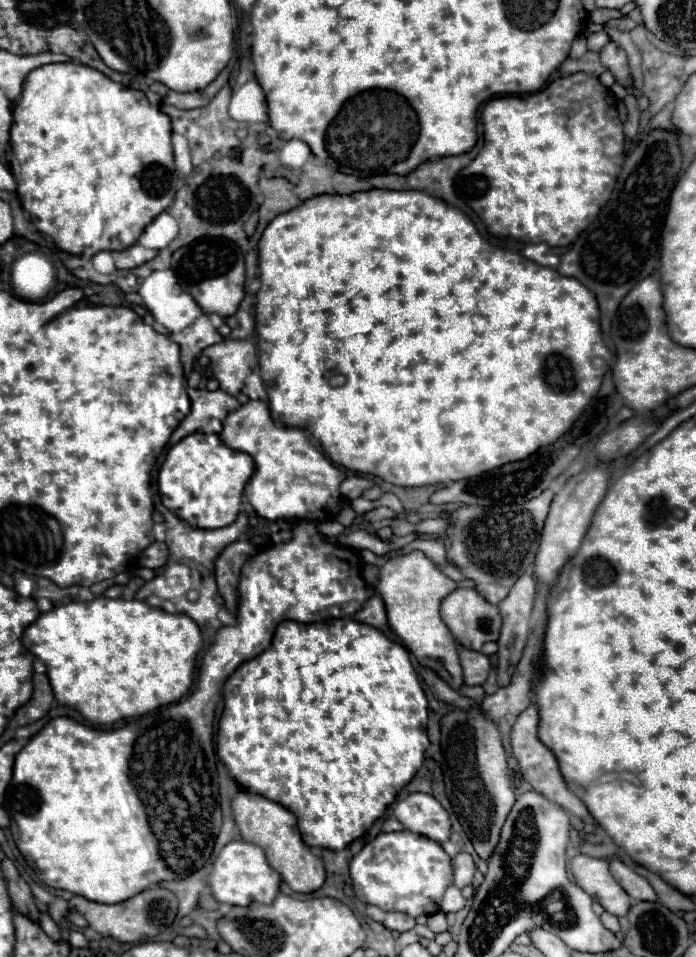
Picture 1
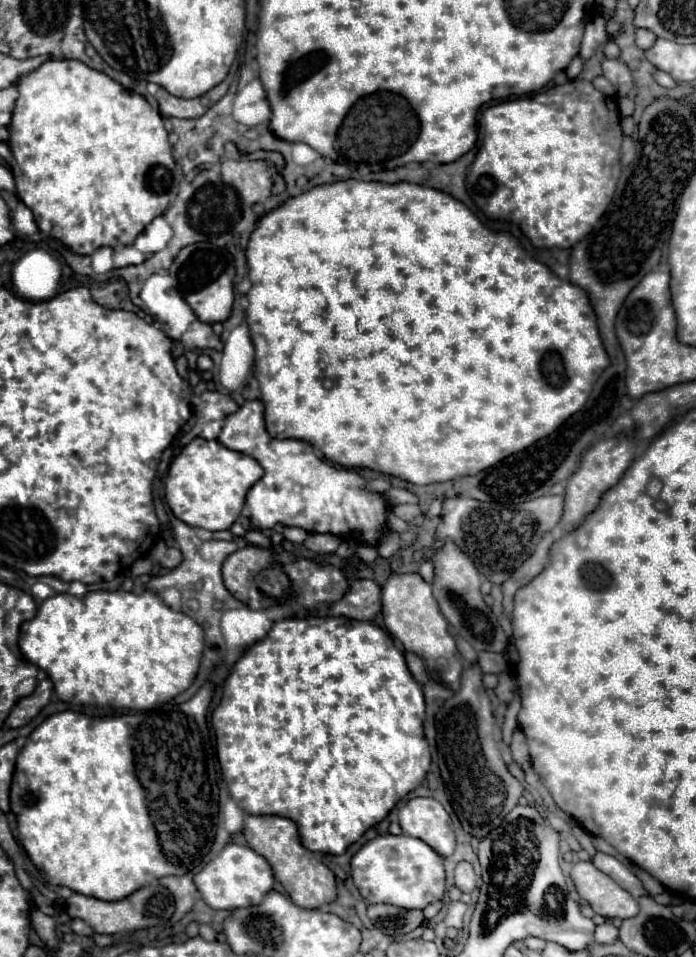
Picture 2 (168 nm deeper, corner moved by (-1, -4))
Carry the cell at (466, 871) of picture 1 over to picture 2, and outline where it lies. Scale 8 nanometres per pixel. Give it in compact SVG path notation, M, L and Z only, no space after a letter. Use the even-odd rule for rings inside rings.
M460 862L460 864L456 866L456 872L454 872L454 884L456 884L462 892L468 892L468 894L476 888L476 874L474 874L472 864Z

